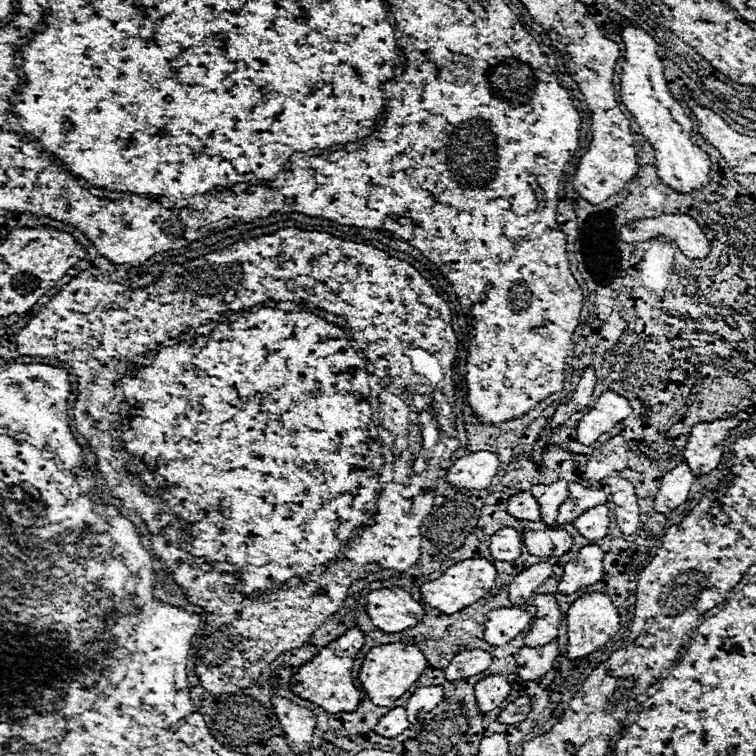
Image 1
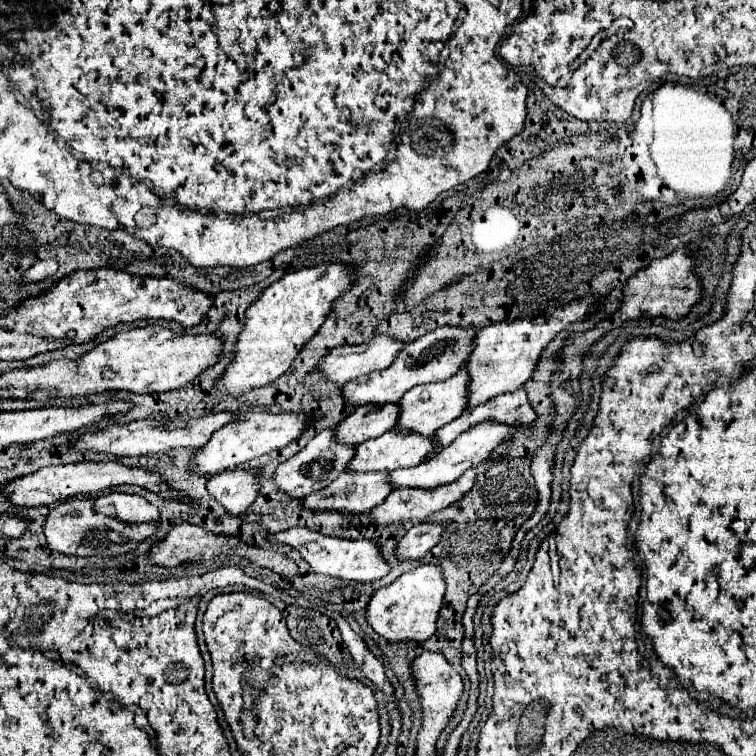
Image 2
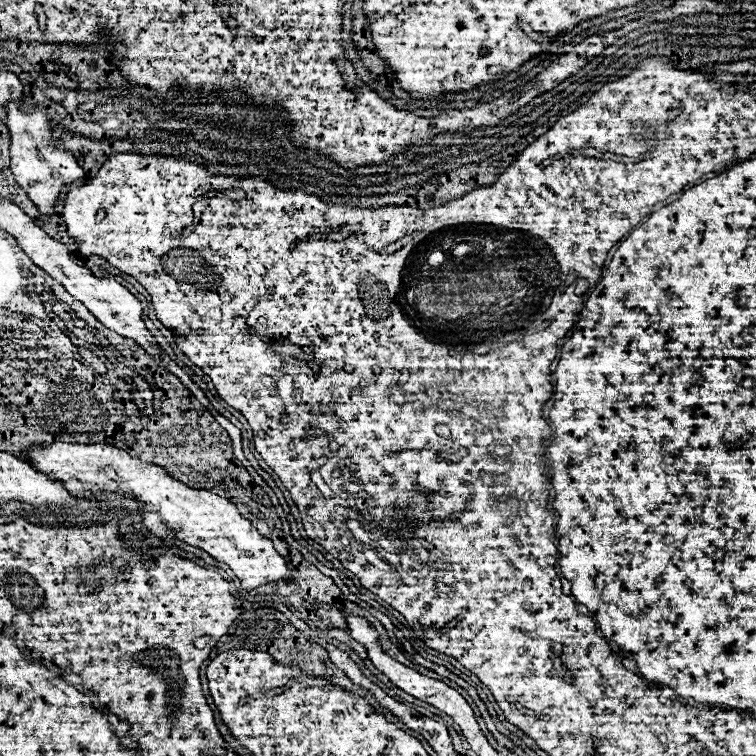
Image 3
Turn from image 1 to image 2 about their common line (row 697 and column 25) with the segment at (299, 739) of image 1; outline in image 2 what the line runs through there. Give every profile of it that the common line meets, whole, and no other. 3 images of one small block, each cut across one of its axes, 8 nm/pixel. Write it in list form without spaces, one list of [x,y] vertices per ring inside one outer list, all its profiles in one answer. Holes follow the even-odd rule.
[[[38,260],[34,266],[30,266],[26,270],[26,276],[24,276],[24,282],[36,282],[36,280],[42,280],[46,276],[52,276],[54,272],[58,270],[58,262],[56,260]]]

